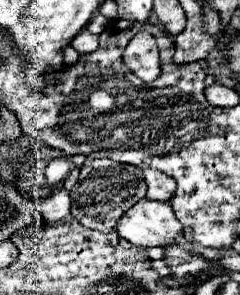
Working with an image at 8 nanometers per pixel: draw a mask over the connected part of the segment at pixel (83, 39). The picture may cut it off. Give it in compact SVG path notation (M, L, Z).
M80 31L80 35L76 35L76 39L72 39L72 47L78 53L90 53L98 49L98 35L92 35L90 31Z

